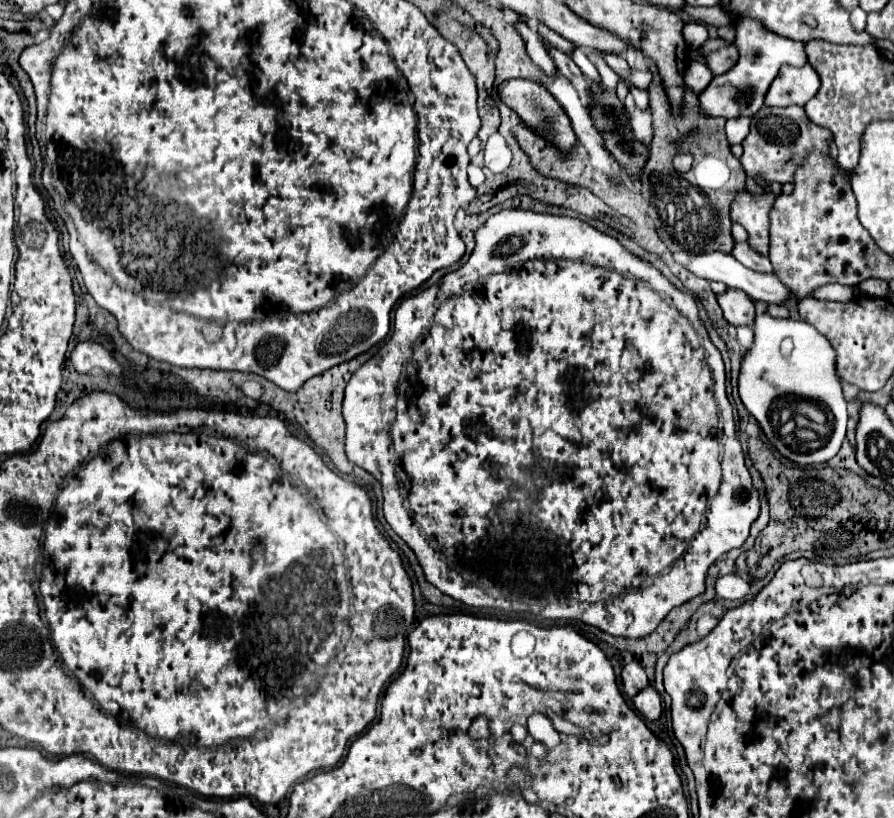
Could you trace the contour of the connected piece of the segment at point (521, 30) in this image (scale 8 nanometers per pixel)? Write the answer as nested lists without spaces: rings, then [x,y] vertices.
[[[516,20],[516,22],[514,22],[514,28],[516,28],[518,34],[522,36],[530,60],[532,60],[546,76],[556,78],[556,76],[558,76],[558,68],[554,66],[554,60],[552,60],[552,56],[548,54],[548,48],[546,48],[544,40],[540,38],[540,34],[538,34],[536,30],[532,30],[532,28],[530,28],[526,22],[522,22],[522,20]]]

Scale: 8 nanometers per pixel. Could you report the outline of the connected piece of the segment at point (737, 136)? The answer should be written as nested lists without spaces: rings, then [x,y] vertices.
[[[737,117],[726,121],[725,134],[730,145],[742,143],[748,135],[751,120],[750,117]]]

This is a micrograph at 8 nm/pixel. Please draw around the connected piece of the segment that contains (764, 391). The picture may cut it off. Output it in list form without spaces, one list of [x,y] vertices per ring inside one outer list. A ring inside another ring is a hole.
[[[762,314],[762,316],[756,316],[754,326],[756,326],[754,344],[752,344],[750,352],[744,356],[740,376],[738,376],[738,392],[740,392],[742,404],[758,420],[766,438],[784,458],[796,462],[798,466],[818,466],[818,464],[828,462],[830,458],[834,458],[838,454],[838,450],[844,442],[846,418],[848,418],[840,378],[836,376],[836,368],[834,368],[832,346],[812,324],[806,324],[802,320],[792,320],[792,318],[780,320],[780,318],[772,318],[768,314]],[[786,340],[788,340],[788,348],[784,348]],[[782,396],[810,398],[814,402],[824,404],[824,408],[832,414],[830,434],[826,436],[824,446],[820,446],[814,452],[800,454],[800,452],[790,450],[780,440],[776,430],[772,428],[772,422],[770,422],[770,406],[774,404],[774,400],[778,400]],[[767,430],[770,433],[767,433]]]

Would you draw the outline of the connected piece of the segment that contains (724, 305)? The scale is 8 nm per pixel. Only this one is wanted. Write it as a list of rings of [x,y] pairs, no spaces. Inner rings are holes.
[[[728,290],[718,296],[718,304],[724,312],[724,318],[732,326],[750,326],[754,322],[754,300],[744,296],[740,290]]]

